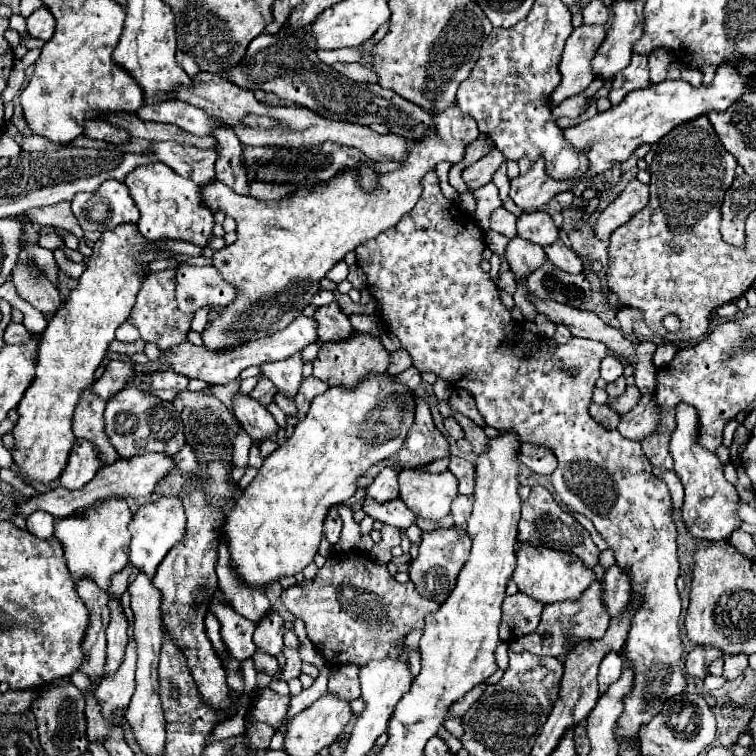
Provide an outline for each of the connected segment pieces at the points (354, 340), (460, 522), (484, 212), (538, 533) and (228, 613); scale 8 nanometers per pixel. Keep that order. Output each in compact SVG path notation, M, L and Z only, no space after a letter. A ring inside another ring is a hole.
M354 331L348 339L336 341L336 343L322 343L318 357L314 359L314 377L324 381L326 385L346 385L354 387L358 379L362 379L366 373L376 371L384 373L390 363L390 353L382 345L378 335L372 333L360 333Z
M458 495L454 501L452 501L452 517L454 517L454 523L458 527L464 527L466 525L466 519L470 517L470 511L472 511L472 497L470 495Z
M488 183L488 185L480 187L480 189L476 189L476 191L474 191L474 197L476 197L476 203L478 203L478 207L476 207L476 221L478 221L478 225L480 225L484 231L488 231L490 213L492 213L494 209L502 207L502 199L500 199L500 195L498 195L498 189L496 189L494 183Z
M542 485L532 487L530 497L522 503L522 519L518 523L518 541L526 541L532 545L544 545L544 547L552 547L558 551L568 551L574 553L576 557L582 559L582 563L588 569L594 569L598 565L598 547L594 545L594 541L590 539L590 533L566 511L562 511L562 507L554 501L552 493L548 489L544 489Z
M212 601L210 611L218 617L222 629L222 641L226 643L230 655L238 661L250 659L252 653L256 651L256 645L252 643L252 633L254 633L254 623L246 621L246 617L242 617L240 613L234 611L234 607L228 601Z

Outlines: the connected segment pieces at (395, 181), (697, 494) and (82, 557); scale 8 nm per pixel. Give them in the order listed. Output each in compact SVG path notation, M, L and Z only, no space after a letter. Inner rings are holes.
M458 105L438 113L432 111L430 115L434 125L424 131L424 137L414 141L406 159L400 161L400 169L380 173L370 191L358 185L356 167L344 169L338 177L334 175L316 187L298 189L278 201L242 197L218 181L202 187L204 205L212 211L222 209L236 221L238 241L214 251L212 259L214 267L240 291L236 301L220 311L216 321L208 321L202 335L204 347L240 345L242 341L282 331L308 307L310 297L320 291L318 283L328 269L342 261L348 251L394 227L400 217L410 213L422 193L422 177L428 171L434 171L442 161L458 163L464 159L466 147L480 135L476 121L464 115Z
M680 403L676 407L676 429L672 433L670 453L674 457L674 473L680 477L684 485L682 519L686 529L694 537L720 541L720 539L728 539L730 533L742 525L742 519L736 515L738 493L736 493L736 487L724 479L724 469L718 455L700 445L698 421L700 419L698 419L696 407L688 403Z
M122 497L100 501L96 507L90 507L84 513L86 515L82 517L66 517L66 521L58 521L54 527L54 537L60 541L64 549L64 559L72 575L72 581L78 583L82 579L92 579L102 591L108 591L112 577L120 573L128 563L128 523L132 521L132 515Z

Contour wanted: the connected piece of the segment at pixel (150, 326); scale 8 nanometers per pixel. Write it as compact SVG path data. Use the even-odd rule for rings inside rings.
M164 269L150 273L144 280L130 313L130 323L140 331L146 343L156 343L162 355L168 355L172 347L186 343L194 313L182 313L176 303L176 269Z

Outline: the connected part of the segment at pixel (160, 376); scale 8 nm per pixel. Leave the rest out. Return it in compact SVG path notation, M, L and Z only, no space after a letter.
M156 371L150 373L150 387L152 389L176 389L182 391L188 385L188 377L180 375L176 371Z

